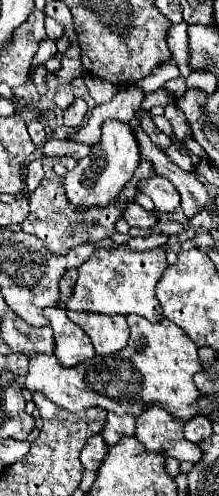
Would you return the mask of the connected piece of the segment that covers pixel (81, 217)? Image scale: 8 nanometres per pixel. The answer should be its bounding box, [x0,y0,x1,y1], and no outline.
[20,157,154,255]

